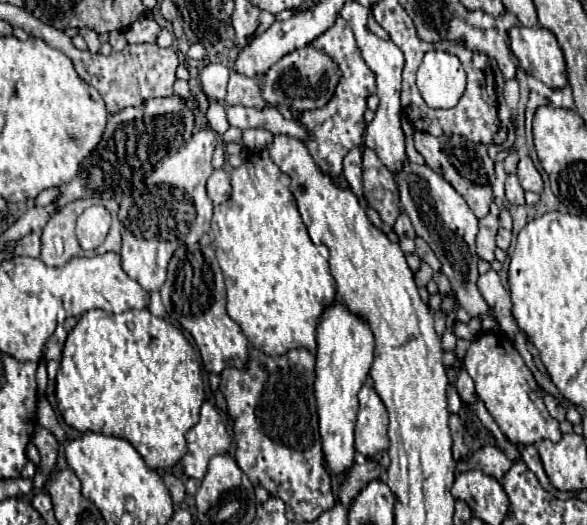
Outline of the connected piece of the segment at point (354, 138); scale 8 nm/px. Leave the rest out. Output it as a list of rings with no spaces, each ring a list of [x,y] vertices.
[[[340,16],[336,20],[336,24],[328,30],[328,34],[322,34],[320,38],[316,38],[316,42],[312,42],[312,46],[316,46],[318,50],[324,50],[328,56],[332,56],[334,62],[340,64],[342,78],[340,78],[340,86],[336,88],[336,94],[332,96],[332,102],[328,102],[328,106],[324,106],[324,110],[304,112],[304,118],[300,118],[300,122],[312,134],[312,142],[306,142],[306,146],[310,148],[310,154],[316,160],[316,164],[330,176],[340,176],[344,156],[354,146],[362,144],[362,134],[366,128],[366,122],[364,122],[366,100],[368,100],[368,96],[376,94],[374,74],[368,70],[368,66],[360,58],[360,52],[356,50],[354,34],[352,34],[352,30],[348,30],[348,24]]]

